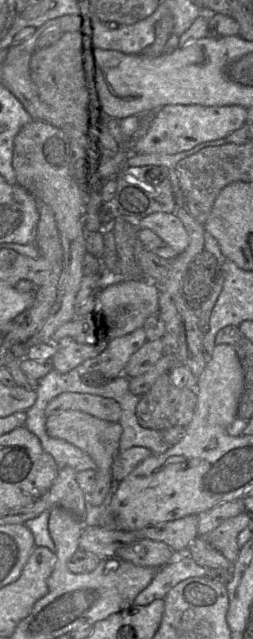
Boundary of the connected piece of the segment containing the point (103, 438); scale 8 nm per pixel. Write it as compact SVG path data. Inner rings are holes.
M66 410L46 418L45 428L50 437L72 444L93 460L96 479L93 490L86 495L86 502L91 506L101 505L113 487L111 467L119 454L120 438L123 432L121 424L107 422L81 411Z

